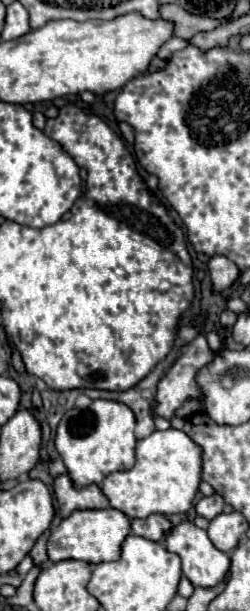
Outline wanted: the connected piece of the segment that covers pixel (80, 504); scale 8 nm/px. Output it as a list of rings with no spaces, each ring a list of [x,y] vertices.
[[[62,474],[54,480],[54,494],[62,518],[68,518],[74,510],[100,510],[110,506],[108,498],[100,492],[98,484],[90,484],[78,490],[68,474]]]

